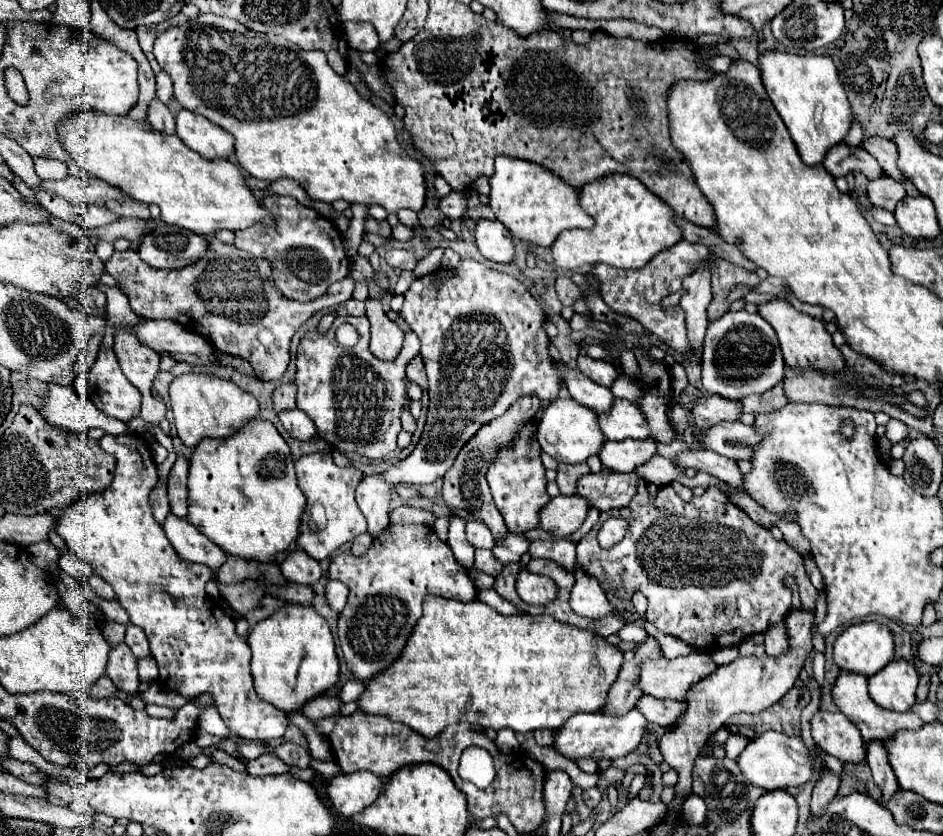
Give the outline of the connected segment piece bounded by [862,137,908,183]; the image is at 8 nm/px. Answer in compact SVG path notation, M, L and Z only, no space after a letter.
M872 137L872 139L866 139L862 143L862 147L872 153L872 157L876 157L882 165L882 169L896 181L904 183L908 181L908 177L898 169L896 165L896 159L898 159L898 151L896 151L896 143L888 141L888 139L880 139L880 137Z

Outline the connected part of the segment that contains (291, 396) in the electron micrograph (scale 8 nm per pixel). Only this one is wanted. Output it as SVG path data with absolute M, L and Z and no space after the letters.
M288 383L288 385L280 385L274 391L274 411L282 413L288 409L296 407L296 385Z

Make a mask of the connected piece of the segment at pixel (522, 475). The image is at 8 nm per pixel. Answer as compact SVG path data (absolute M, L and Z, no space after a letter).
M524 421L522 429L518 429L508 447L500 447L496 457L490 461L488 467L488 485L494 497L498 511L502 513L506 527L510 533L526 533L530 529L540 527L540 509L546 507L550 495L546 491L546 477L544 465L540 459L540 445L536 441L536 421Z

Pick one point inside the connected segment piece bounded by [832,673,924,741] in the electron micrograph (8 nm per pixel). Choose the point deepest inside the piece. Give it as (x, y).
(851, 695)

